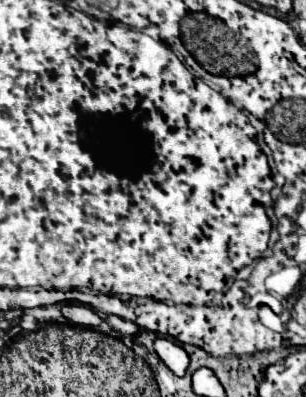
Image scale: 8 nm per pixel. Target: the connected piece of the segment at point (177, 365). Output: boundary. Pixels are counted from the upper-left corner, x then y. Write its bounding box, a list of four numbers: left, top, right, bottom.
[154,338,190,376]

